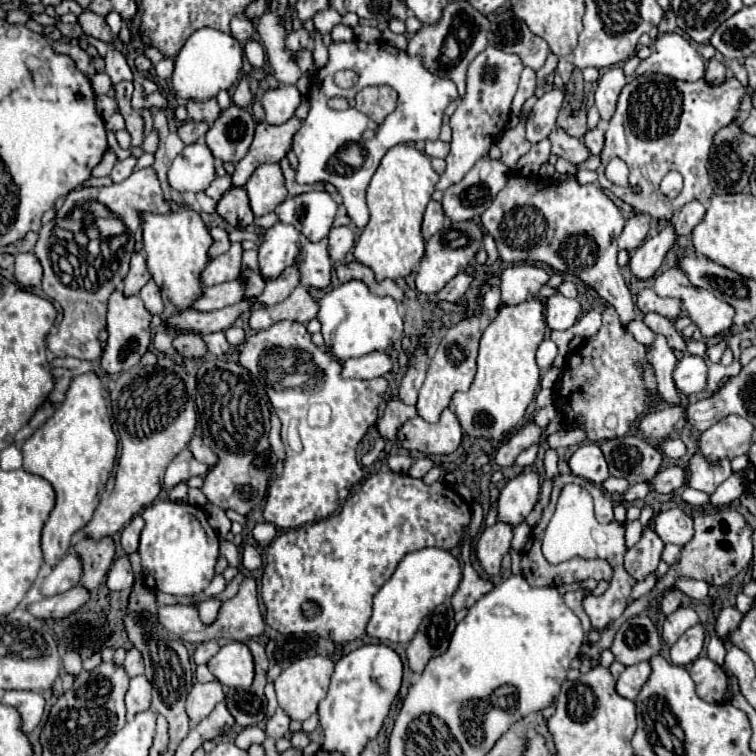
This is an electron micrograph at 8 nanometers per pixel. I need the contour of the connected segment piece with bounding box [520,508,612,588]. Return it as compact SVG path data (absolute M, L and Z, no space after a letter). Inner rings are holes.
M546 508L542 512L542 520L532 528L532 534L522 548L522 574L528 580L528 584L536 586L562 586L562 584L572 584L580 580L610 580L612 578L612 566L606 560L594 558L594 560L584 560L584 558L572 558L562 564L546 564L542 556L542 538L546 530Z

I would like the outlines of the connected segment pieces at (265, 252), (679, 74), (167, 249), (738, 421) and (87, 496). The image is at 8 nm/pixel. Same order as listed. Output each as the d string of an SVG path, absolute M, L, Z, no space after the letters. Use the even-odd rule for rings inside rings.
M276 222L272 228L268 228L264 232L264 240L258 246L258 268L264 280L274 280L278 278L288 266L294 264L296 254L300 250L300 232L296 228L292 228L290 224L284 222Z
M662 34L654 40L652 54L640 62L636 76L646 72L666 74L676 80L700 80L706 74L706 62L700 52L680 34Z
M180 206L178 210L170 210L168 214L140 212L140 220L144 232L144 252L148 256L148 270L154 282L178 310L190 308L202 292L200 274L208 264L208 248L212 246L212 236L202 216L190 206Z
M730 414L700 436L698 448L712 462L720 462L722 458L732 460L750 450L752 432L754 432L754 426L748 420L744 420L742 416Z
M94 372L74 376L64 402L46 424L24 442L24 470L48 480L56 492L56 506L42 530L42 552L48 564L58 564L66 554L72 534L90 522L114 468L116 446L118 440L102 396L102 384Z

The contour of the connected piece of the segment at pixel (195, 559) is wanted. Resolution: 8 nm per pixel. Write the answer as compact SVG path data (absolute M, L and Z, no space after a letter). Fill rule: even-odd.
M156 500L142 512L142 518L146 526L140 536L138 554L142 558L144 584L154 592L174 596L200 594L214 578L218 558L218 536L208 524L206 512L192 504Z

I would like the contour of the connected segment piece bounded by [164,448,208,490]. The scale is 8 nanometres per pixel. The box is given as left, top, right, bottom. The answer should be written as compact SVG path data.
M184 448L166 468L166 476L164 476L164 488L172 490L176 484L186 482L192 476L206 476L208 466L200 464L198 460L194 460L190 448Z

